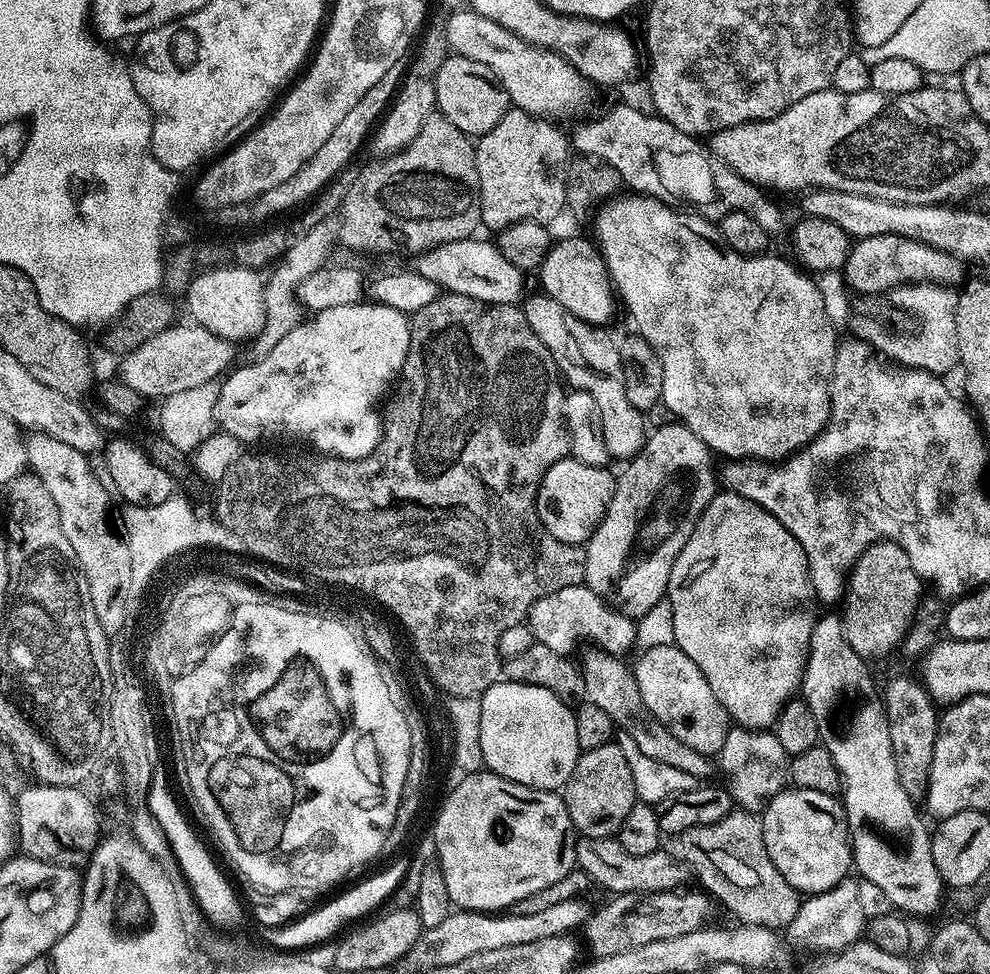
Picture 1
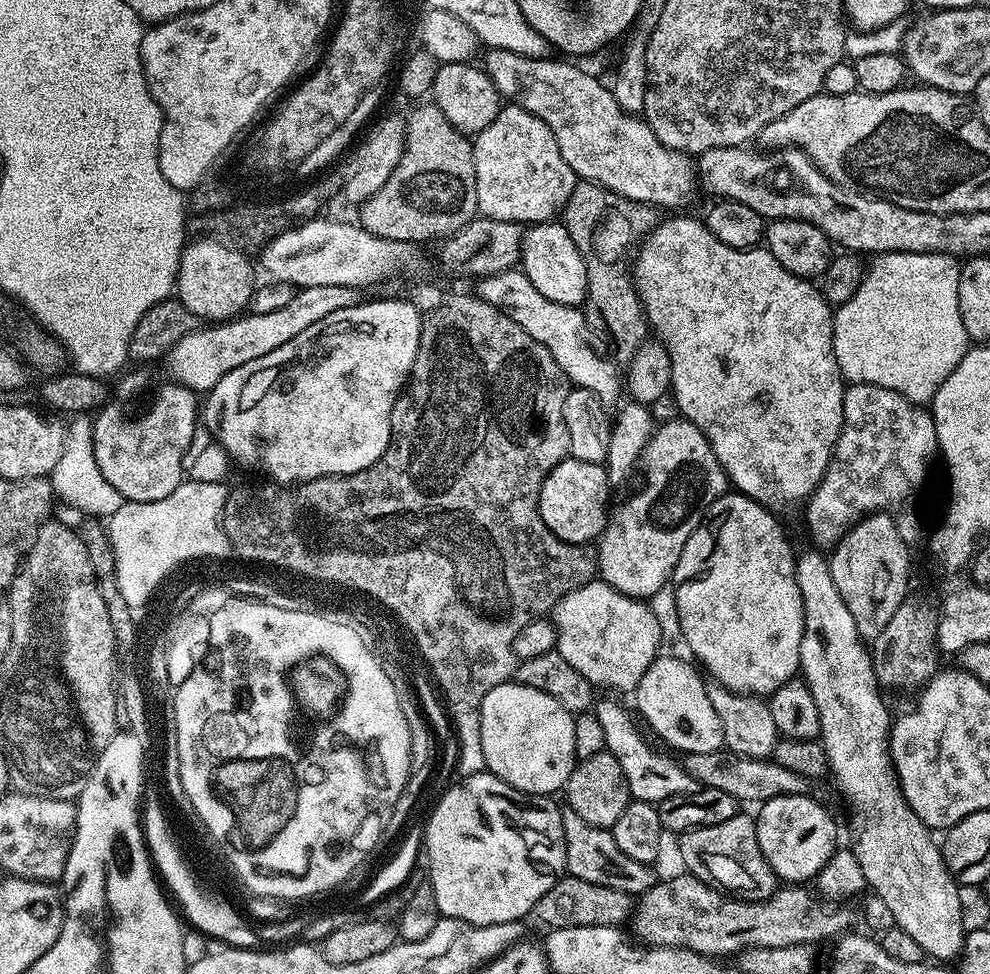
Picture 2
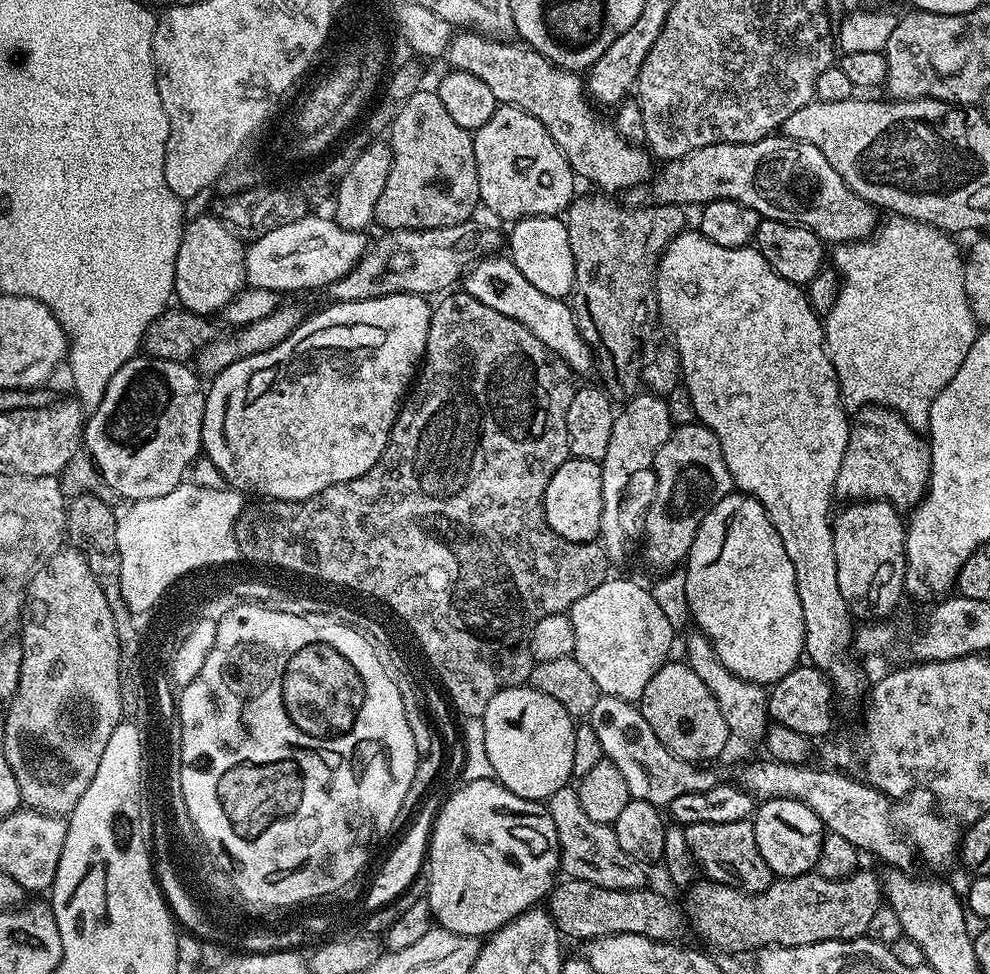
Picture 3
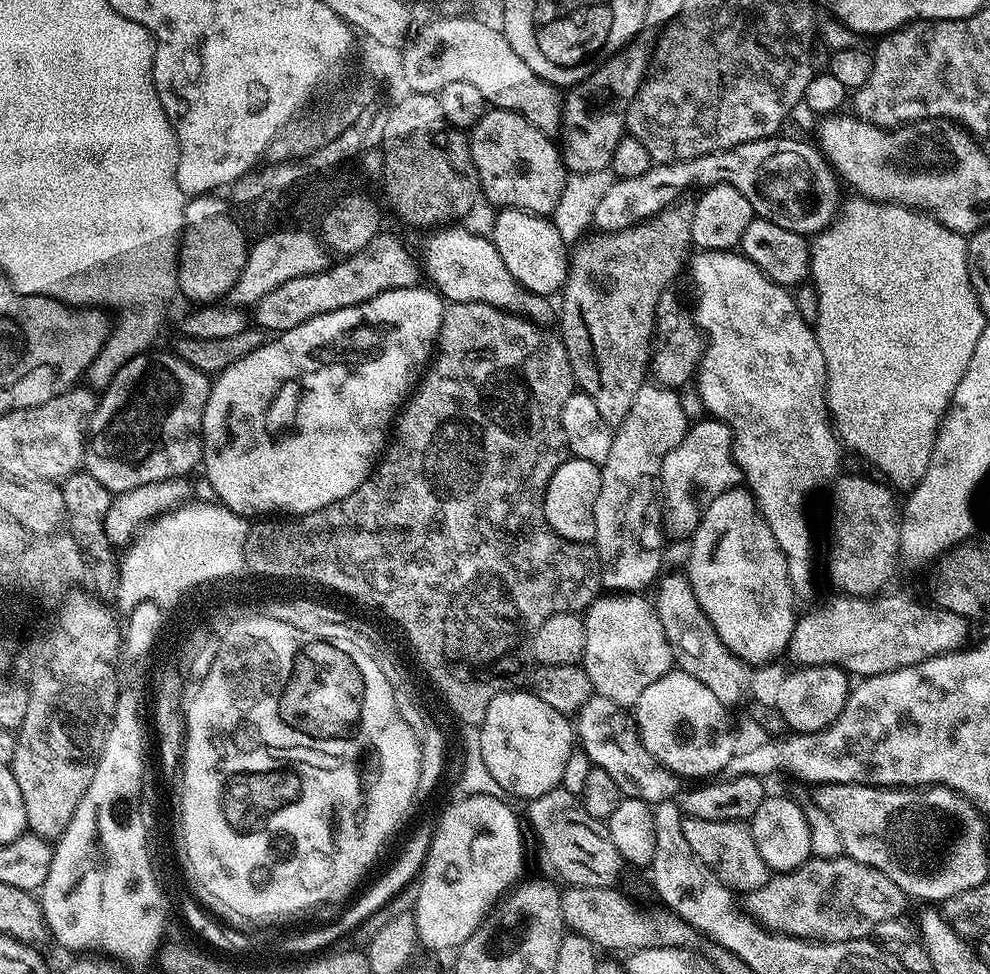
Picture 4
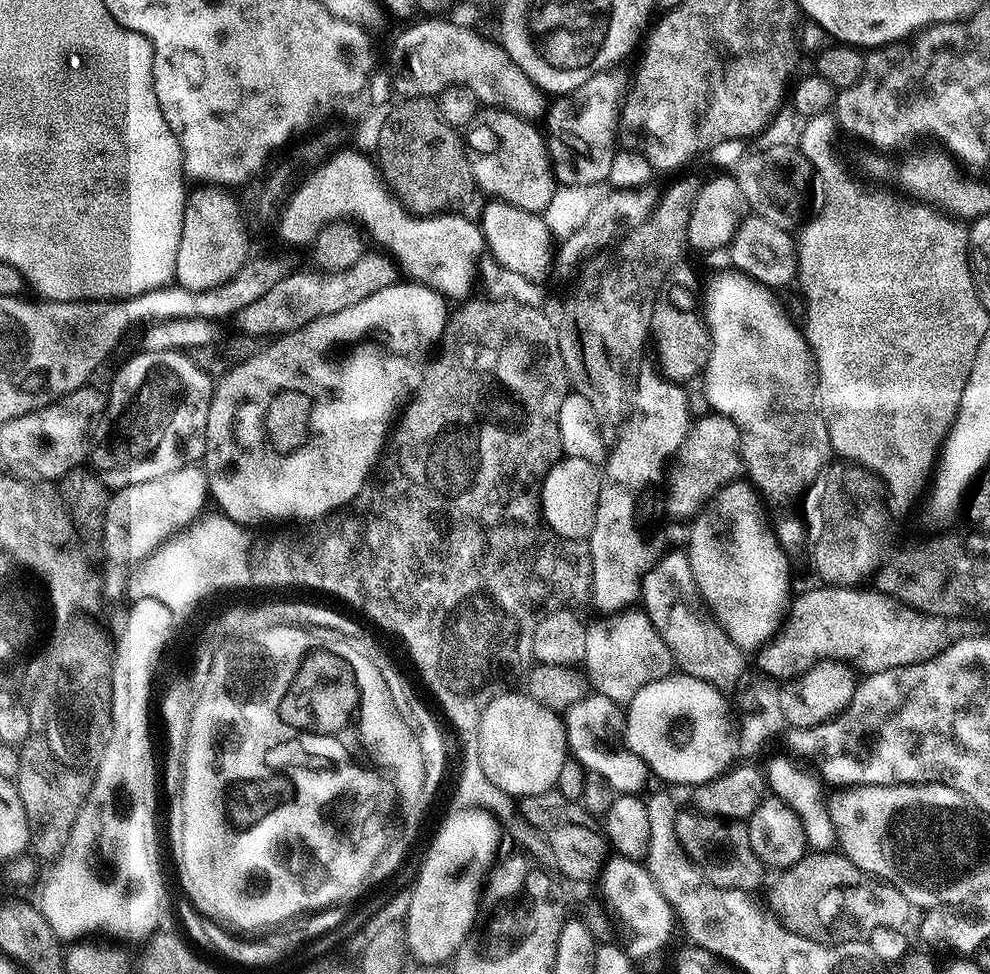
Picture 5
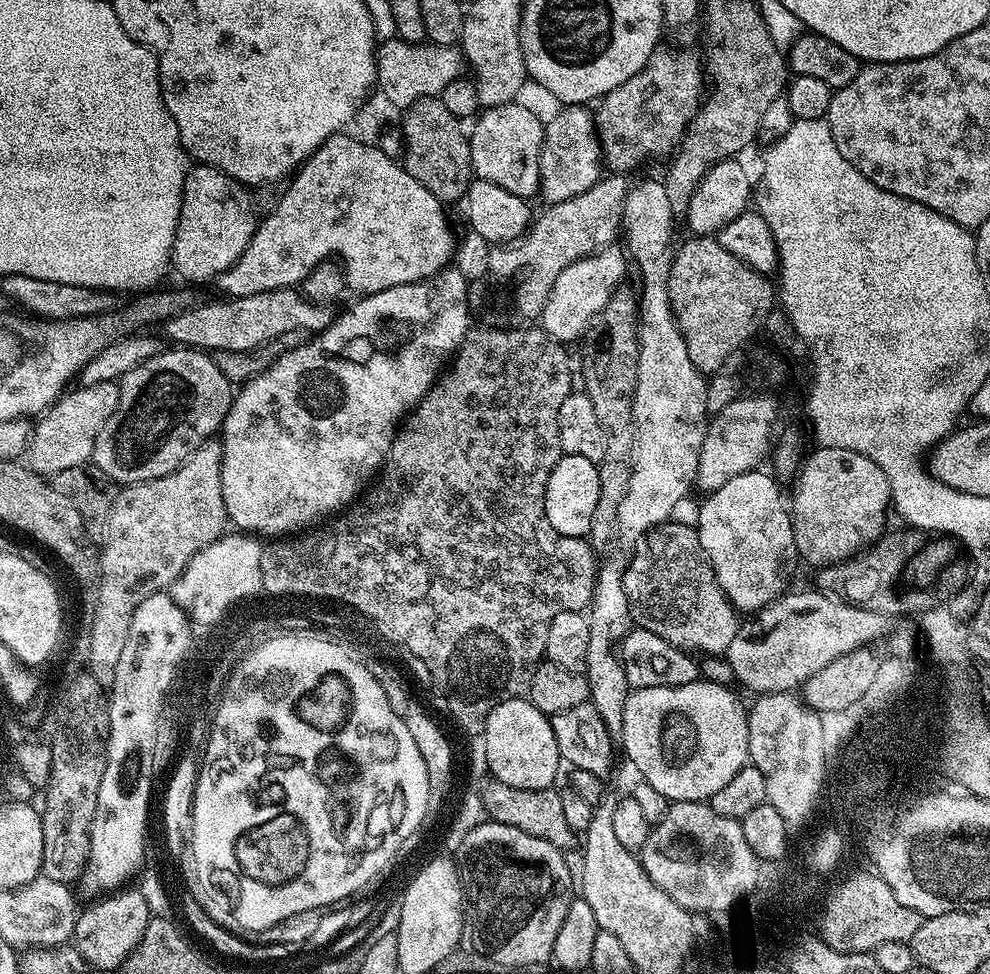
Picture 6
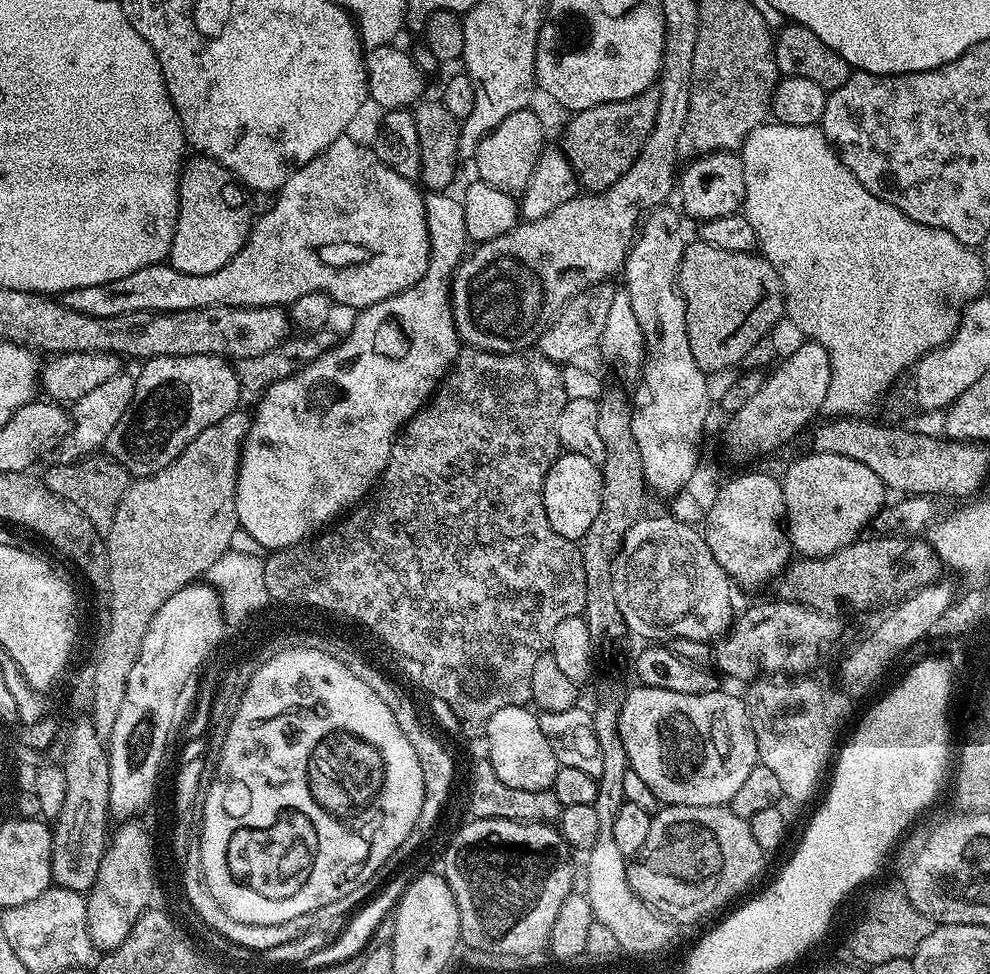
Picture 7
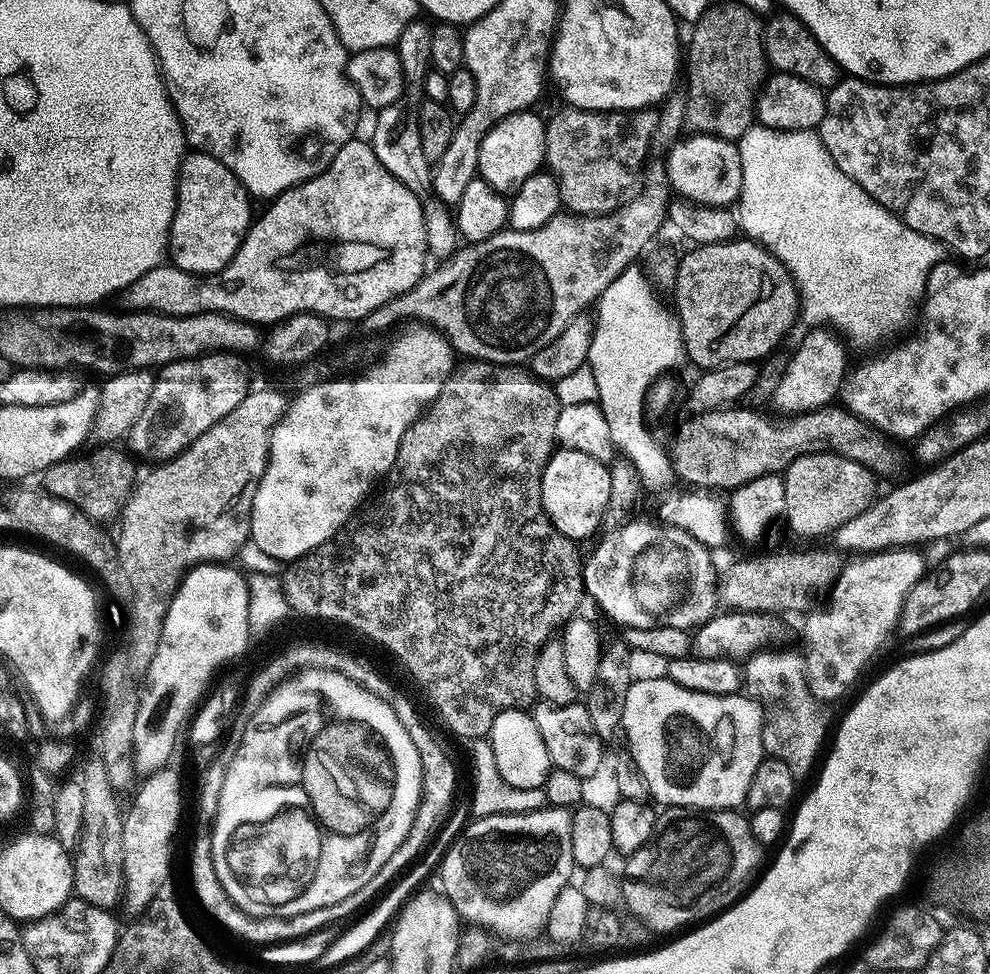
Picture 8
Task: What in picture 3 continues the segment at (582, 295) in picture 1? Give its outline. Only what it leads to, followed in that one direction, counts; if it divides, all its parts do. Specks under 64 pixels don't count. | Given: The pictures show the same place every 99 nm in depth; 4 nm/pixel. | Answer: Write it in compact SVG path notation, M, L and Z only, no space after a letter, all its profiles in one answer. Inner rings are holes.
M525 216L511 225L512 233L506 236L506 248L514 266L542 294L561 298L572 292L576 277L574 254L570 254L568 225L560 216Z

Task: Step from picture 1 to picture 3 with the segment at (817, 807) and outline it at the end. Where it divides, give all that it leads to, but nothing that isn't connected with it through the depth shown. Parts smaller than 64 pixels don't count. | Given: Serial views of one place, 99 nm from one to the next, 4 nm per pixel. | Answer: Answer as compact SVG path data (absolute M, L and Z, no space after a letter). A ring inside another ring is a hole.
M765 800L757 807L752 825L758 850L777 877L801 876L815 869L826 829L810 806L797 800Z

